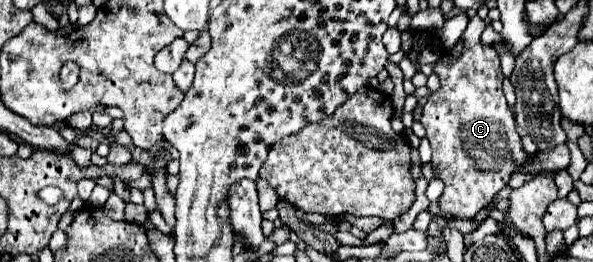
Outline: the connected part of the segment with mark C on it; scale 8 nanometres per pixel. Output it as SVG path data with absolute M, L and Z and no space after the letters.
M470 17L460 37L462 53L458 57L446 53L436 61L438 65L434 63L440 89L428 97L420 119L432 145L434 173L446 185L440 207L456 219L474 217L488 205L506 187L514 165L520 165L528 157L516 131L514 113L502 93L504 75L500 71L500 57L494 47L480 41L484 27L486 23L480 17Z

